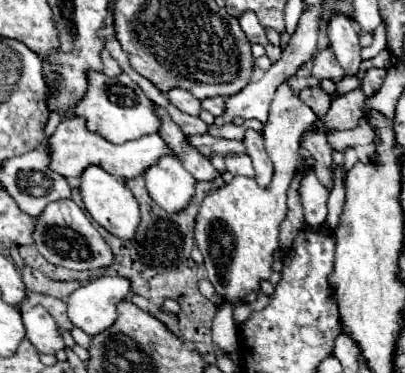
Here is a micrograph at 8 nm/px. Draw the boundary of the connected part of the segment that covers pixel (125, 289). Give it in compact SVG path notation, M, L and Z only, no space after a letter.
M105 276L91 280L69 296L71 322L89 336L107 330L117 320L117 302L131 294L131 280L123 276Z

